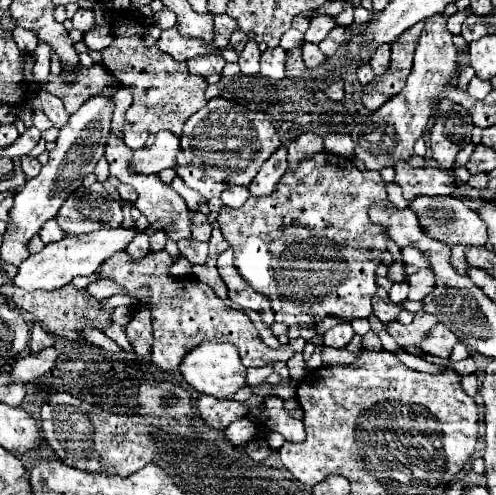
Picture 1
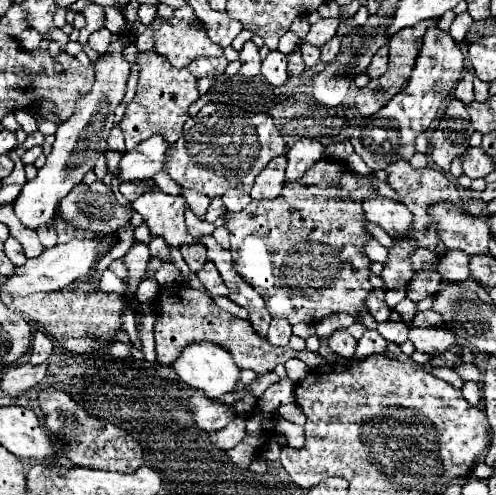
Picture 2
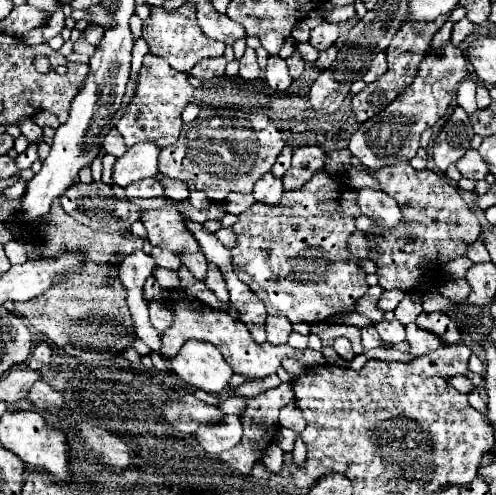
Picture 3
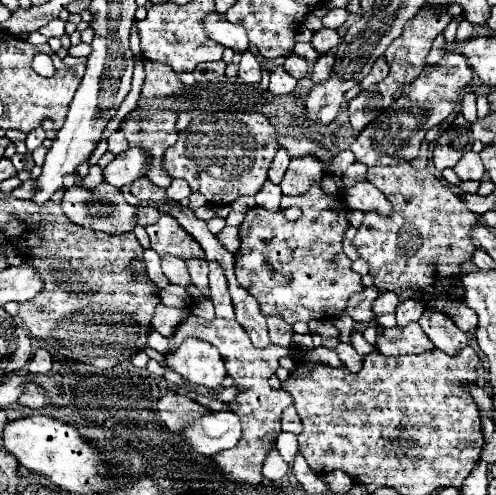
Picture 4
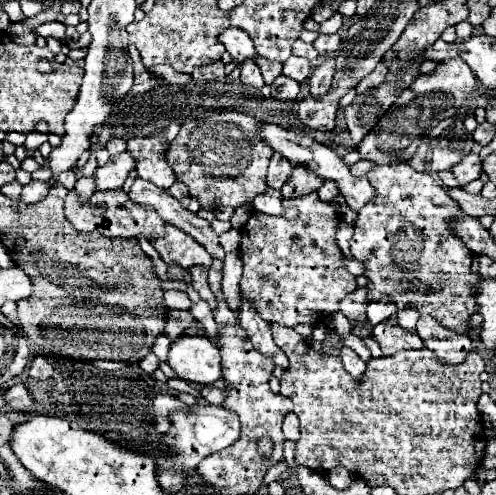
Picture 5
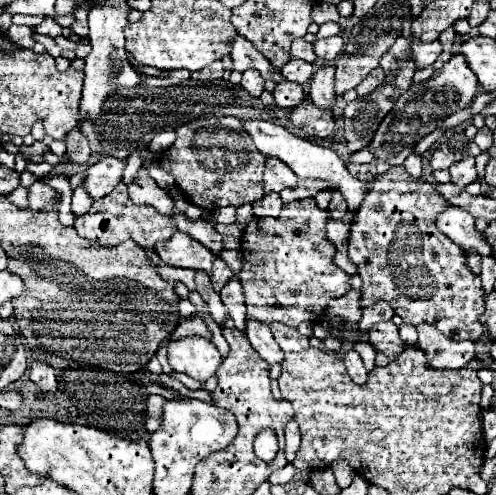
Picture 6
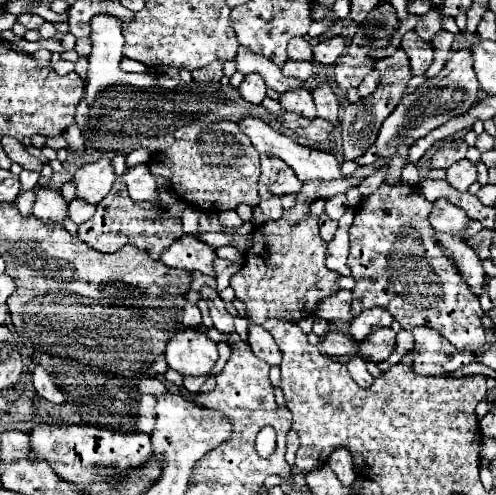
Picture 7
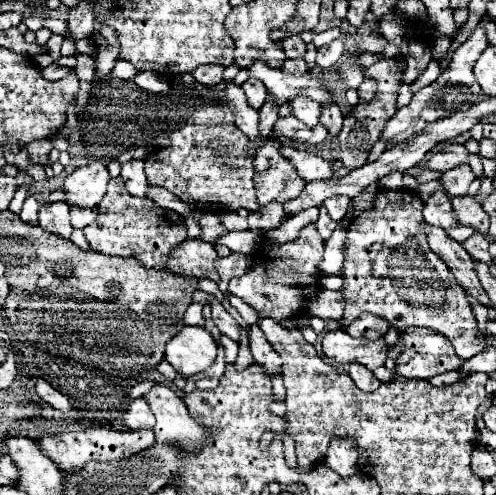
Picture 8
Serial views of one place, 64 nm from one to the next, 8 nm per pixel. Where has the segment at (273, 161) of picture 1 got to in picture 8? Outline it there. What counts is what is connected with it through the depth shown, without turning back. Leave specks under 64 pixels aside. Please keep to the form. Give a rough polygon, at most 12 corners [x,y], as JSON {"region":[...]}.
{"region":[[274,202],[250,212],[248,228],[268,232],[286,218]]}

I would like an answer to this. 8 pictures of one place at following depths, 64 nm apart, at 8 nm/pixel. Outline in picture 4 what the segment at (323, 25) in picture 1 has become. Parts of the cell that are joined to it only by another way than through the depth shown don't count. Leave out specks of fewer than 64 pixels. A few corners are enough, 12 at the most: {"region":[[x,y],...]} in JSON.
{"region":[[336,30],[314,32],[312,46],[318,54],[328,54],[340,44]]}

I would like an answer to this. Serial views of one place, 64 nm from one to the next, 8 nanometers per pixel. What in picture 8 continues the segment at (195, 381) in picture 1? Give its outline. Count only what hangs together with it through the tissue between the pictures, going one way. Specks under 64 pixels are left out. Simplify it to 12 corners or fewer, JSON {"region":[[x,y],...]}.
{"region":[[184,326],[164,360],[182,376],[204,372],[216,358],[206,328]]}

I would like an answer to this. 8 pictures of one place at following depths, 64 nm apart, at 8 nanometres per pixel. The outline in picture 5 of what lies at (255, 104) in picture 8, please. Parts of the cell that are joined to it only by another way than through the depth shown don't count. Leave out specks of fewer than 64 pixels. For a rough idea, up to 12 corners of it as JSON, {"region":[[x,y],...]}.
{"region":[[254,62],[240,66],[240,80],[248,86],[262,88],[264,80]]}

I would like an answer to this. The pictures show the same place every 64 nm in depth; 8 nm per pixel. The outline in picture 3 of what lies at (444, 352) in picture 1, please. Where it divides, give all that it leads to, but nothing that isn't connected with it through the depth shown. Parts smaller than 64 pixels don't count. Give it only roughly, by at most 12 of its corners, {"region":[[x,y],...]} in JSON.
{"region":[[406,326],[412,356],[422,356],[442,346],[436,334]]}

